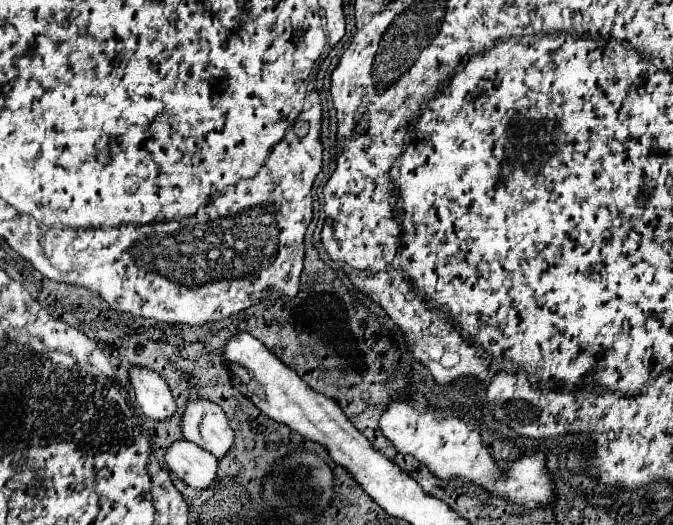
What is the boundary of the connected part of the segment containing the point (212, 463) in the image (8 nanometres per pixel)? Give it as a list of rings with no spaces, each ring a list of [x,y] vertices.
[[[189,441],[173,443],[165,453],[165,461],[185,485],[197,491],[207,489],[217,479],[217,457]]]

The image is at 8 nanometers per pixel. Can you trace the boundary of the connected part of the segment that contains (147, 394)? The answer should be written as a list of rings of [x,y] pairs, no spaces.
[[[131,369],[129,379],[135,387],[137,403],[141,405],[143,413],[149,419],[165,421],[175,415],[177,411],[175,397],[171,395],[167,383],[161,379],[159,373],[151,369]]]

